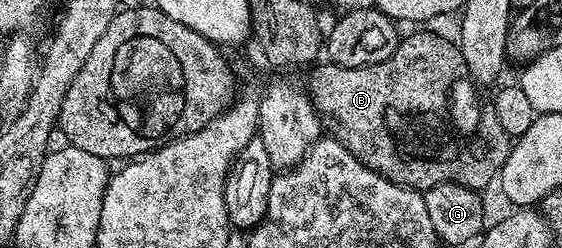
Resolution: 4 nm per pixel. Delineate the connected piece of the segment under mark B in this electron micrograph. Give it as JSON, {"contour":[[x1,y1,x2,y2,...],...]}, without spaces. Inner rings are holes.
{"contour":[[414,33,411,37,403,36,398,42,396,51,388,59,384,59,384,63,376,63,368,67,340,67,329,63,318,63,309,70,309,73,311,72,310,85,308,84,310,99,314,103,314,108,328,122,329,128,331,125,335,129,331,130,336,134,338,140,345,145,348,151,352,151,352,155,356,155,356,159,360,159,360,163,364,163,369,169,397,185,407,185,410,189,425,191,437,185,452,183,475,191,482,191,482,188,490,180,493,182,499,176,505,160,509,157,512,146,511,138,501,131,482,133,482,105,478,102,479,86,468,71,468,63,464,63,461,48,451,38,450,41,438,33]]}

